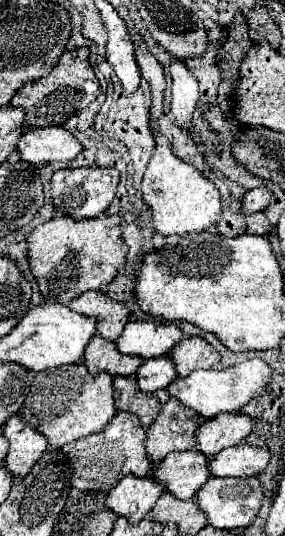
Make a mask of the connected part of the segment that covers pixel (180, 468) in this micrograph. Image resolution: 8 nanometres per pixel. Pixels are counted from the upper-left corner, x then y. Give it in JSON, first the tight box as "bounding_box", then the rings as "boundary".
{"bounding_box":[154,450,210,500],"boundary":[[[198,450],[168,454],[154,470],[154,476],[164,482],[166,490],[180,500],[190,500],[210,480],[210,456]]]}

